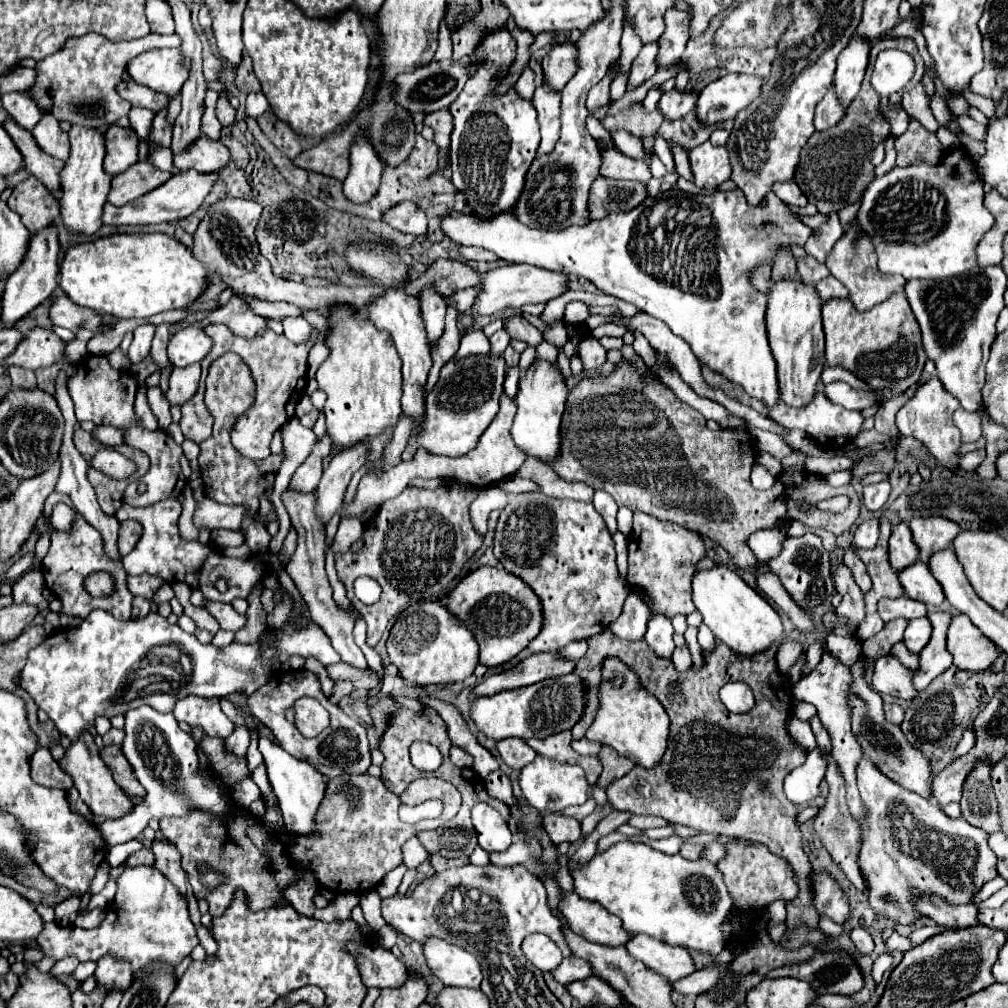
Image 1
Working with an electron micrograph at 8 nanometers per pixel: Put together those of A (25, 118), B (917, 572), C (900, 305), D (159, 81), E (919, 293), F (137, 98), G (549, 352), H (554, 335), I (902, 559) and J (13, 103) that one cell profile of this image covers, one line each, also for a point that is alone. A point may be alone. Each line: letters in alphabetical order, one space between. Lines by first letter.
A J
B
C
D
E
F
G
H
I

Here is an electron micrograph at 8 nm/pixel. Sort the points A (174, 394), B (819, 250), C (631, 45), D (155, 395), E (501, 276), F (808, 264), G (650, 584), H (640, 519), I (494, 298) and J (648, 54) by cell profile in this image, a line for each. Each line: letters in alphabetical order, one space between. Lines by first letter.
A
B
C
D
E I
F
G H
J

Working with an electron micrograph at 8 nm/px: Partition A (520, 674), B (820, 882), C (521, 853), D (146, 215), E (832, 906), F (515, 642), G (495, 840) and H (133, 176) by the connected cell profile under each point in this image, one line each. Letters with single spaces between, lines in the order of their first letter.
A
B E
C
D
F
G
H

